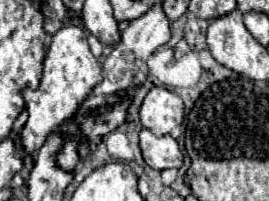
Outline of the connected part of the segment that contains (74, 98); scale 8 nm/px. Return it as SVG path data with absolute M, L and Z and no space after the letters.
M72 24L64 26L52 36L48 54L44 60L44 74L40 78L40 86L25 88L22 92L30 116L28 116L28 122L24 124L20 142L28 154L38 150L44 144L44 140L56 132L58 124L74 116L74 112L78 110L78 104L102 80L100 68L102 68L100 62L90 52L86 32L80 26L72 26Z

